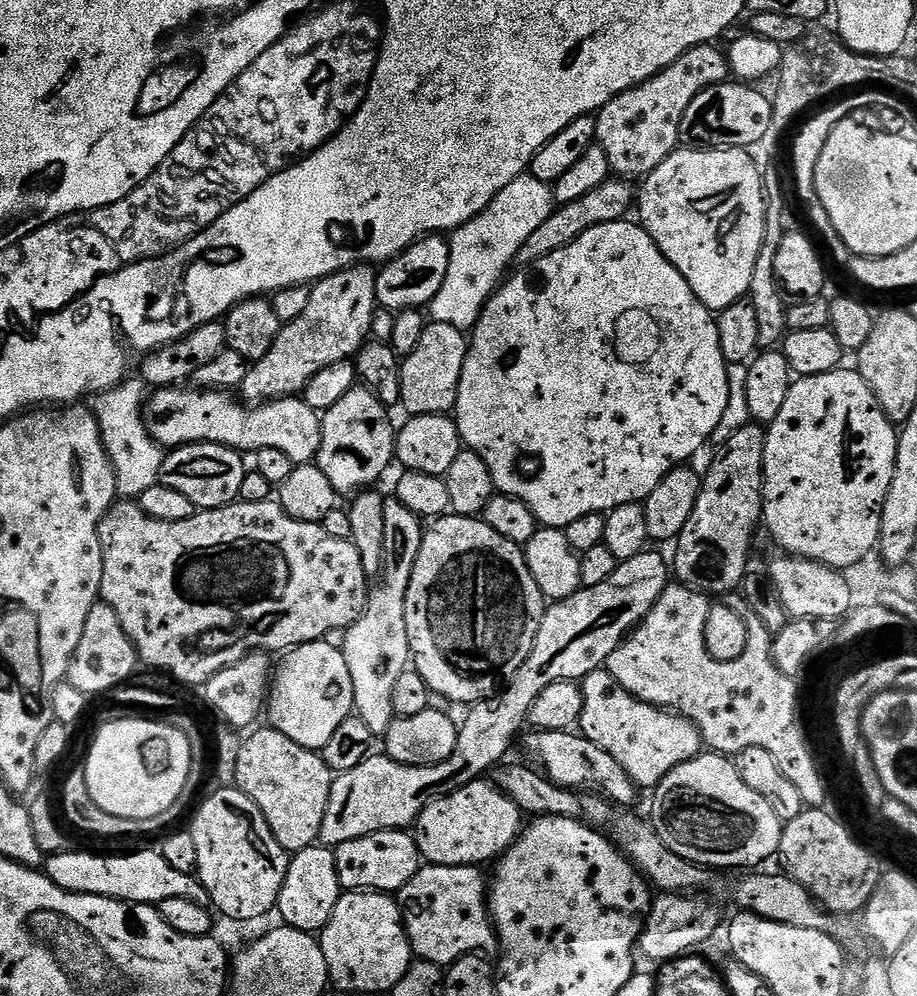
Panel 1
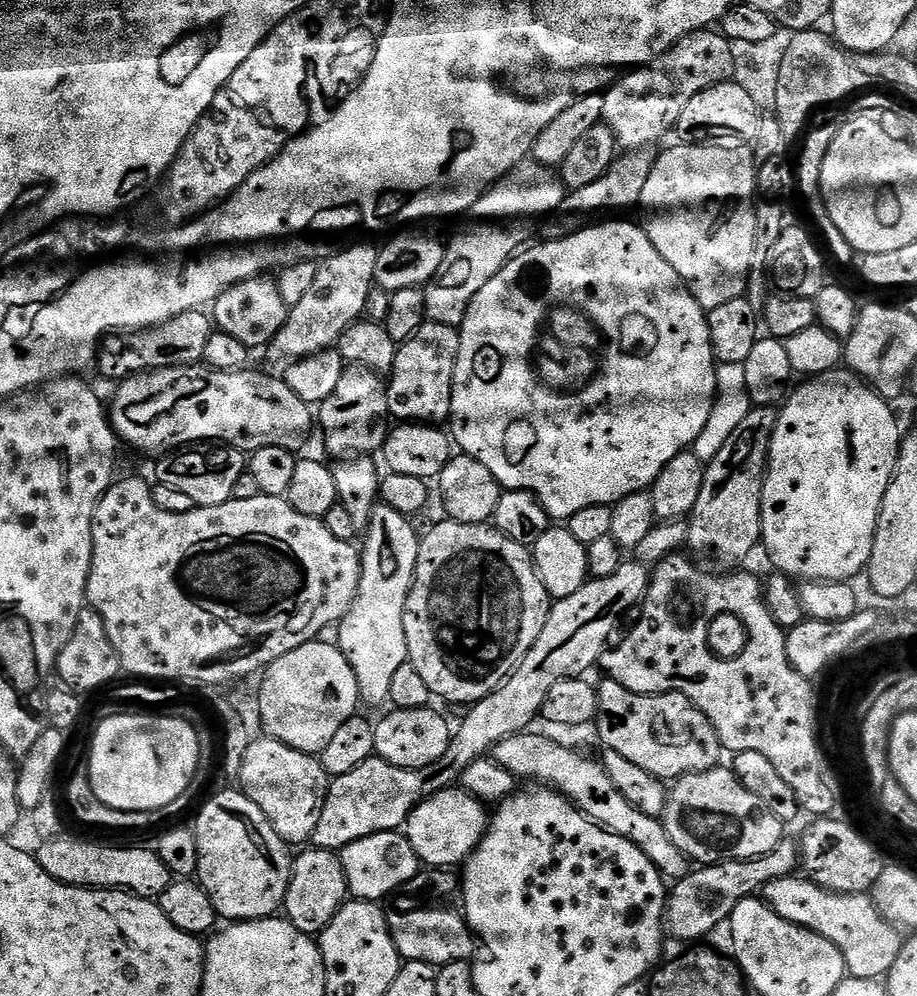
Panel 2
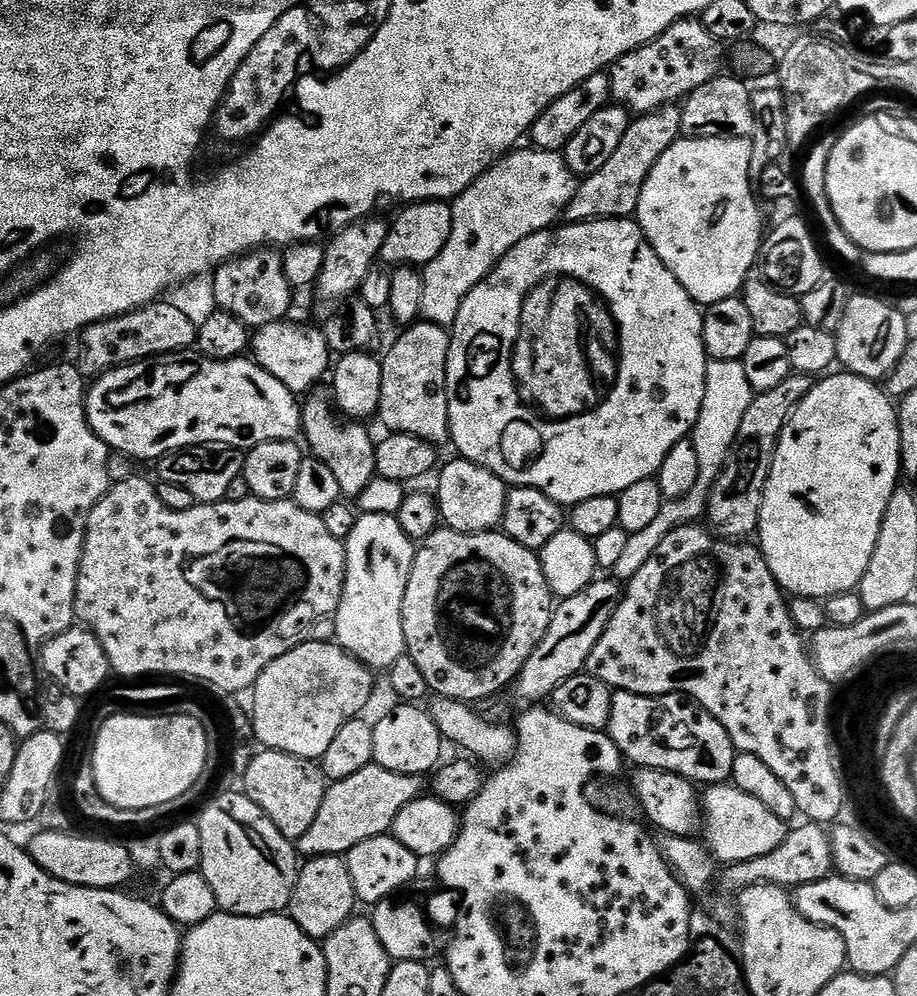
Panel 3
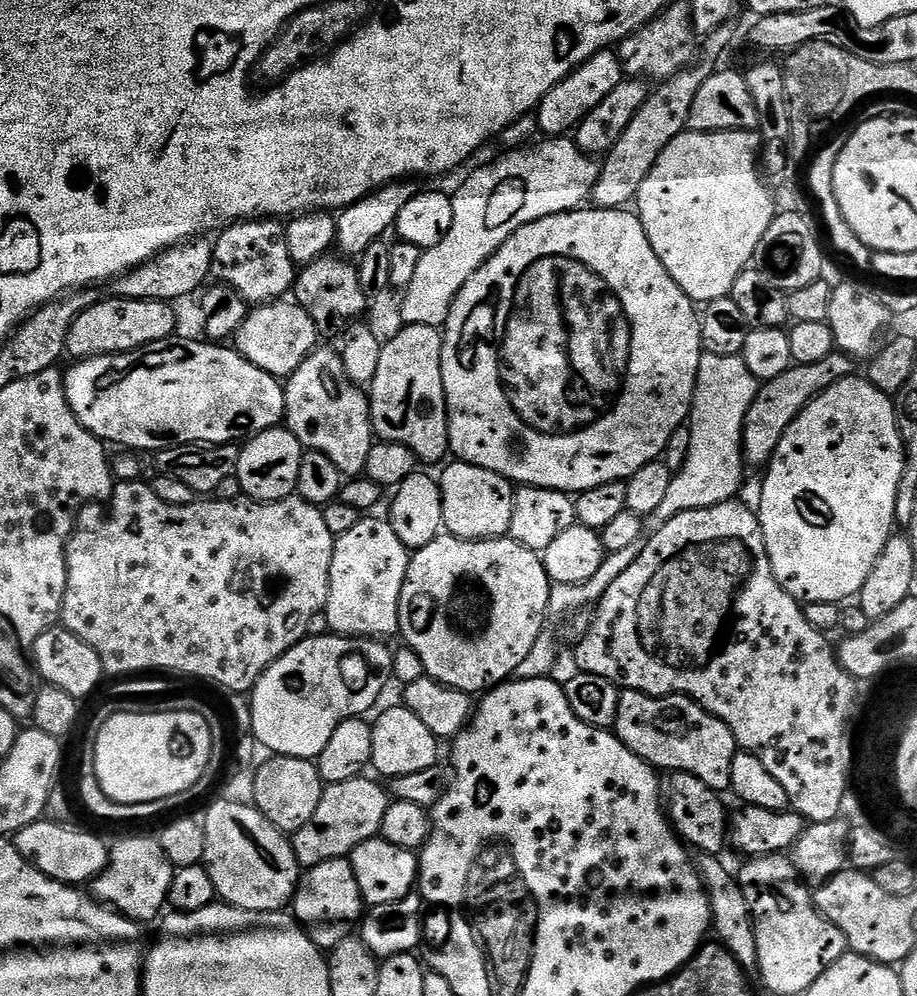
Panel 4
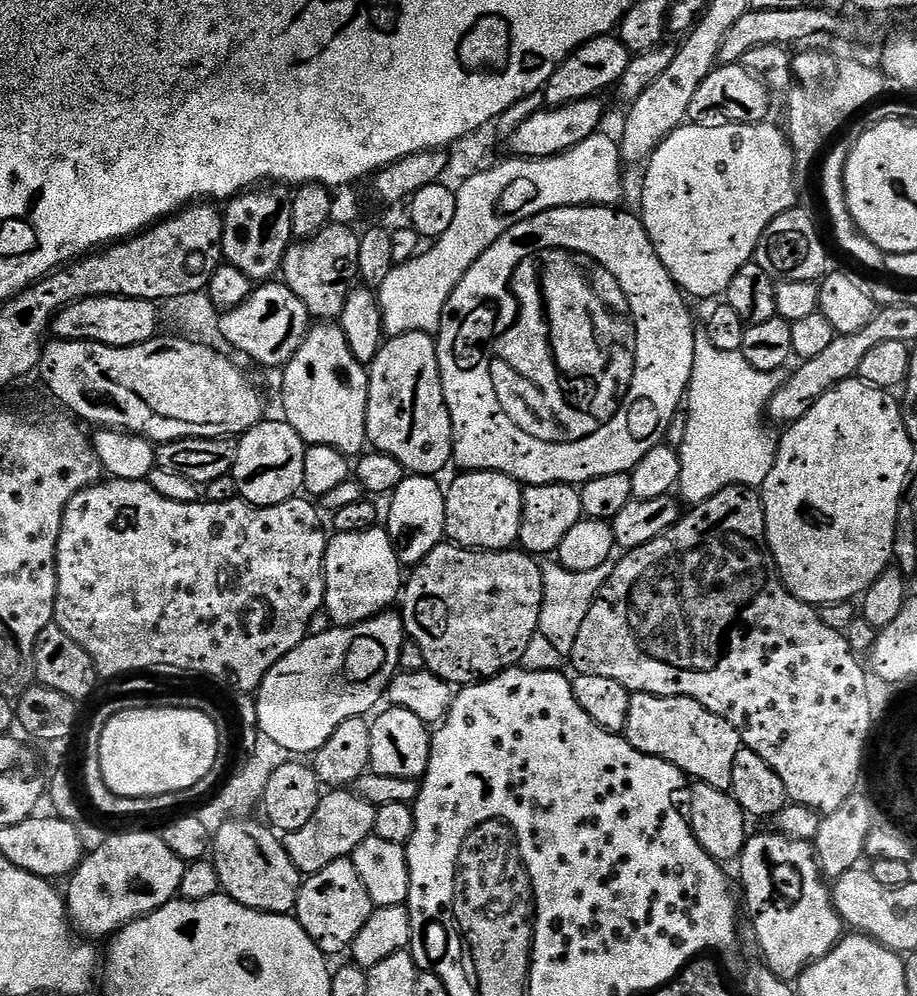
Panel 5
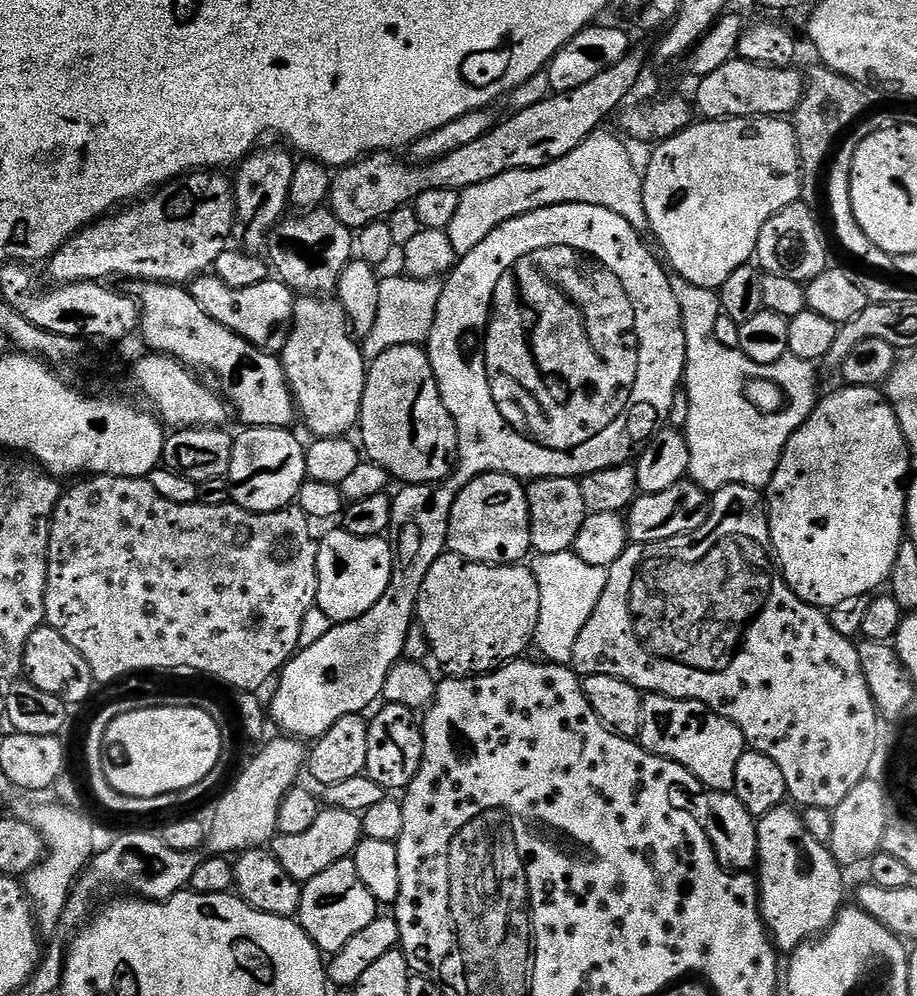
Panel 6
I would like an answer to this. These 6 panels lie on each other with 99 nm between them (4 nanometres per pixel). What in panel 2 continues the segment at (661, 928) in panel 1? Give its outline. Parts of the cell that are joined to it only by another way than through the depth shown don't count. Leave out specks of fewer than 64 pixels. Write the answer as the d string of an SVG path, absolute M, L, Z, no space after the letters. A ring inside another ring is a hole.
M795 839L780 841L770 854L762 854L749 860L721 860L719 864L706 864L689 871L688 875L671 885L666 909L666 928L680 940L700 942L716 927L723 925L732 915L734 906L740 900L755 897L764 885L778 878L786 878L797 871L800 864L800 850Z

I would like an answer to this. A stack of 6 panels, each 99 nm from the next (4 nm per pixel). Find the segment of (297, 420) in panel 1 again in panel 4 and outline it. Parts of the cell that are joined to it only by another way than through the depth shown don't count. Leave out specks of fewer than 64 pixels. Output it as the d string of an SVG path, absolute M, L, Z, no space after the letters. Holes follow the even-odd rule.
M176 339L159 340L153 344L147 344L144 348L139 348L137 352L123 352L121 356L90 356L73 363L76 365L64 372L64 393L78 418L78 422L82 422L82 426L86 426L86 430L90 430L98 439L107 442L109 445L121 444L124 450L155 454L164 451L166 448L178 448L182 444L236 444L237 442L247 442L253 436L277 427L285 419L284 384L277 377L266 374L266 370L258 370L258 366L250 363L241 352L236 351L235 347L221 346L216 342L205 342L203 339L201 339L202 341Z

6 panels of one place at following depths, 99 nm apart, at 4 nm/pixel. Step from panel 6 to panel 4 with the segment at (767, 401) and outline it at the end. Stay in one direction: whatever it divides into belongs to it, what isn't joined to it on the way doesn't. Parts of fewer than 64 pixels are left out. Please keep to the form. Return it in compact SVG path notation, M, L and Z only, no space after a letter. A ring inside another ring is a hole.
M701 355L696 379L696 397L690 413L690 450L684 467L673 475L666 499L650 518L653 525L670 522L683 512L718 506L733 499L744 484L744 419L754 402L758 381L746 366L743 355Z

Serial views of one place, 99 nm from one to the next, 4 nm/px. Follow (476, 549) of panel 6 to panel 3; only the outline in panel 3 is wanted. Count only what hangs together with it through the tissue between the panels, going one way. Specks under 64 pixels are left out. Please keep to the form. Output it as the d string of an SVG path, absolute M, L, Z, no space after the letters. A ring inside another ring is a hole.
M455 458L438 472L440 485L434 491L434 499L439 508L439 519L443 527L453 528L456 532L490 532L501 527L506 506L508 488L504 481L497 478L481 464L463 458Z

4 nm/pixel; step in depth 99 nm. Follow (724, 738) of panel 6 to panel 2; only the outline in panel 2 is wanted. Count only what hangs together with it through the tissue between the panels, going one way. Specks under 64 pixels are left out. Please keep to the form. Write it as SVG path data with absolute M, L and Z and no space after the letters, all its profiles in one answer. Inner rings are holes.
M607 678L601 681L596 689L598 710L594 729L607 751L622 754L622 758L634 762L634 766L642 766L642 770L665 782L721 767L718 734L706 714L702 714L686 694L667 692L647 696L634 694L626 690L626 686Z

